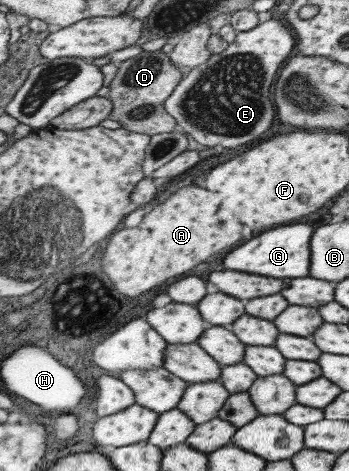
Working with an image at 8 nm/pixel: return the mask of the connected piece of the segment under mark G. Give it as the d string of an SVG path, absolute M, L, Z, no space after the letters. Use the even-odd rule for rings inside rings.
M282 225L270 231L260 233L258 237L246 241L244 245L232 249L224 261L224 269L232 271L244 271L244 273L254 273L254 275L264 275L264 277L274 277L274 279L284 279L284 277L306 277L308 275L308 263L310 263L310 249L308 241L312 235L312 227L308 225Z

